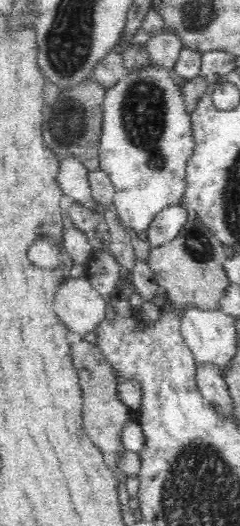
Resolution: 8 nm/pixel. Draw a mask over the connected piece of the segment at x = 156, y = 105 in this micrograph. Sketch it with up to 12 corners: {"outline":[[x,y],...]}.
{"outline":[[173,72],[105,93],[100,169],[137,235],[181,201],[194,141]]}

